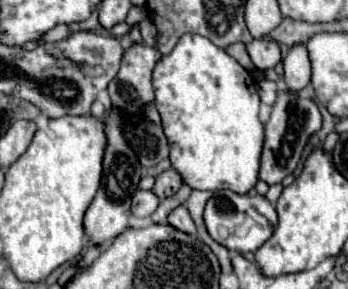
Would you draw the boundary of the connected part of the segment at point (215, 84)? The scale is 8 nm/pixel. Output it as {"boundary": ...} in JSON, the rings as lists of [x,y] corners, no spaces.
{"boundary":[[[184,34],[168,56],[162,56],[152,72],[156,110],[162,116],[162,130],[170,146],[170,162],[182,180],[196,190],[230,188],[248,194],[258,182],[258,164],[264,142],[264,126],[258,118],[260,98],[252,72],[242,68],[224,48],[200,34]]]}

